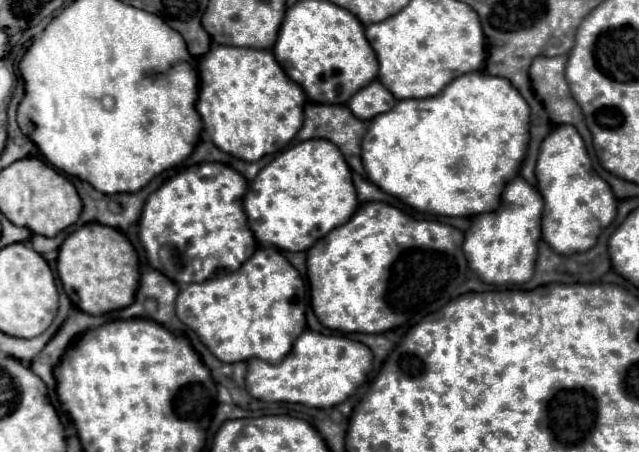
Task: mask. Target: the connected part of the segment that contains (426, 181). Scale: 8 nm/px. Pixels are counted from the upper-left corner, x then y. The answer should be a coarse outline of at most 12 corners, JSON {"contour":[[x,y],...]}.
{"contour":[[470,72],[362,138],[372,184],[432,216],[496,210],[530,108]]}

